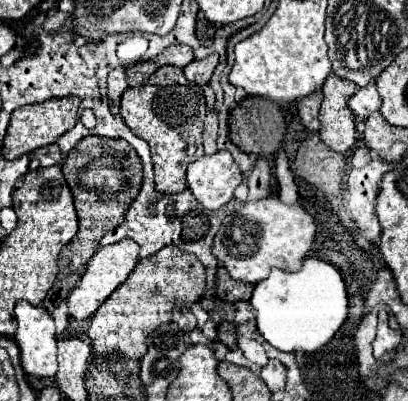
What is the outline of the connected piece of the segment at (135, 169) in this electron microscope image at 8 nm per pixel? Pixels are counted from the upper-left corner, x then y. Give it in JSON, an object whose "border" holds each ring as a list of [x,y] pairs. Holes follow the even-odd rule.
{"border":[[[85,136],[65,156],[61,170],[63,170],[63,176],[71,188],[73,198],[75,198],[79,232],[59,252],[59,276],[57,276],[53,288],[49,290],[47,298],[43,300],[43,308],[49,312],[53,312],[75,288],[75,282],[79,280],[87,262],[95,254],[99,240],[109,230],[113,230],[115,226],[119,226],[125,220],[123,216],[125,216],[127,208],[131,206],[131,202],[137,198],[139,188],[141,188],[141,178],[143,178],[141,176],[141,172],[143,172],[141,160],[139,160],[137,152],[133,150],[133,146],[127,140],[103,138],[103,136]],[[77,238],[81,238],[81,242],[77,242]],[[73,242],[77,242],[77,246],[73,246]],[[69,246],[73,246],[73,250],[69,250]]]}

